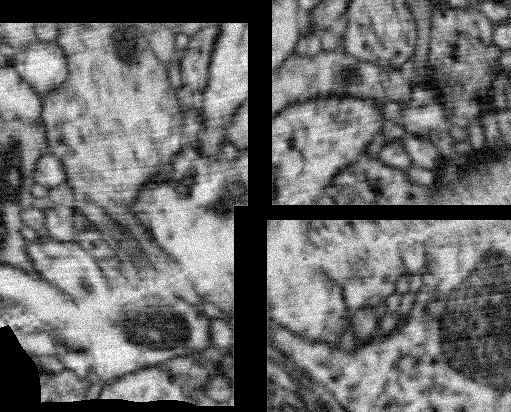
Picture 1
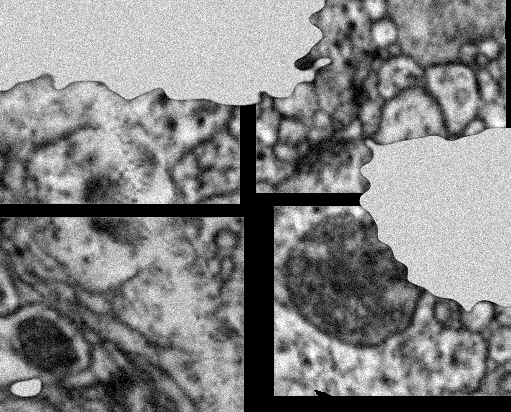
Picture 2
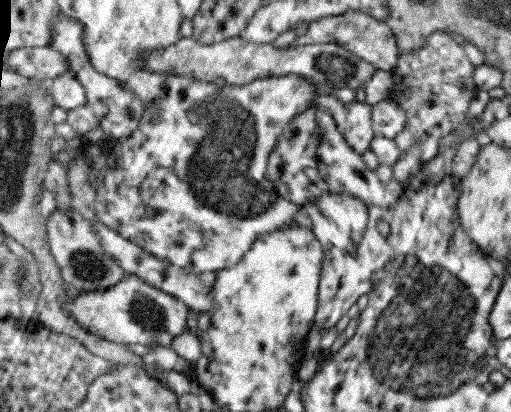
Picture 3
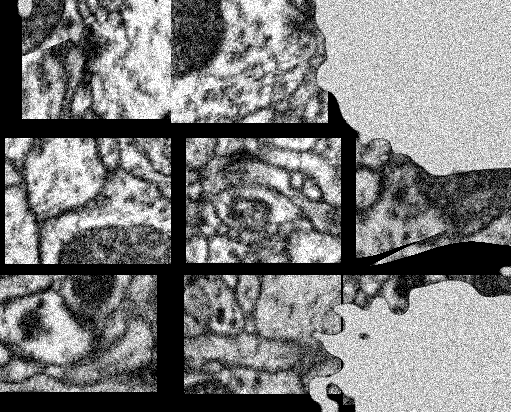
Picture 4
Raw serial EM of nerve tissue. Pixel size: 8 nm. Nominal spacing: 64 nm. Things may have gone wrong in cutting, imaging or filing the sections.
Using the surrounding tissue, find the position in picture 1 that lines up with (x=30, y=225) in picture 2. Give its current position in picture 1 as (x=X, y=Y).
(x=123, y=216)

